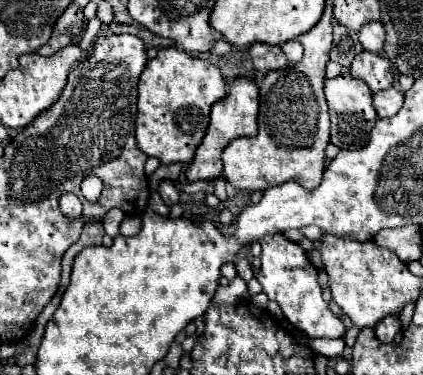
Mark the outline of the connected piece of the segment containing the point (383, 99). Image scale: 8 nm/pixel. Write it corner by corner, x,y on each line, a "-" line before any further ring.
388,88
384,92
374,94
374,108
378,112
378,118
388,118
394,116
402,108
404,96
398,88

